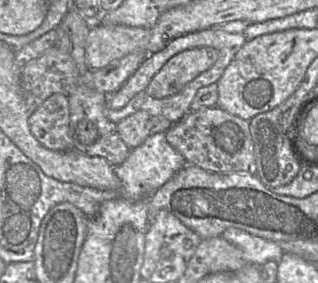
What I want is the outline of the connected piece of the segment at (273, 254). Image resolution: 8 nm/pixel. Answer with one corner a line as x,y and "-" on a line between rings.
228,228
221,236
239,247
246,259
259,267
268,261
279,263
284,254
284,251
277,243
237,228

